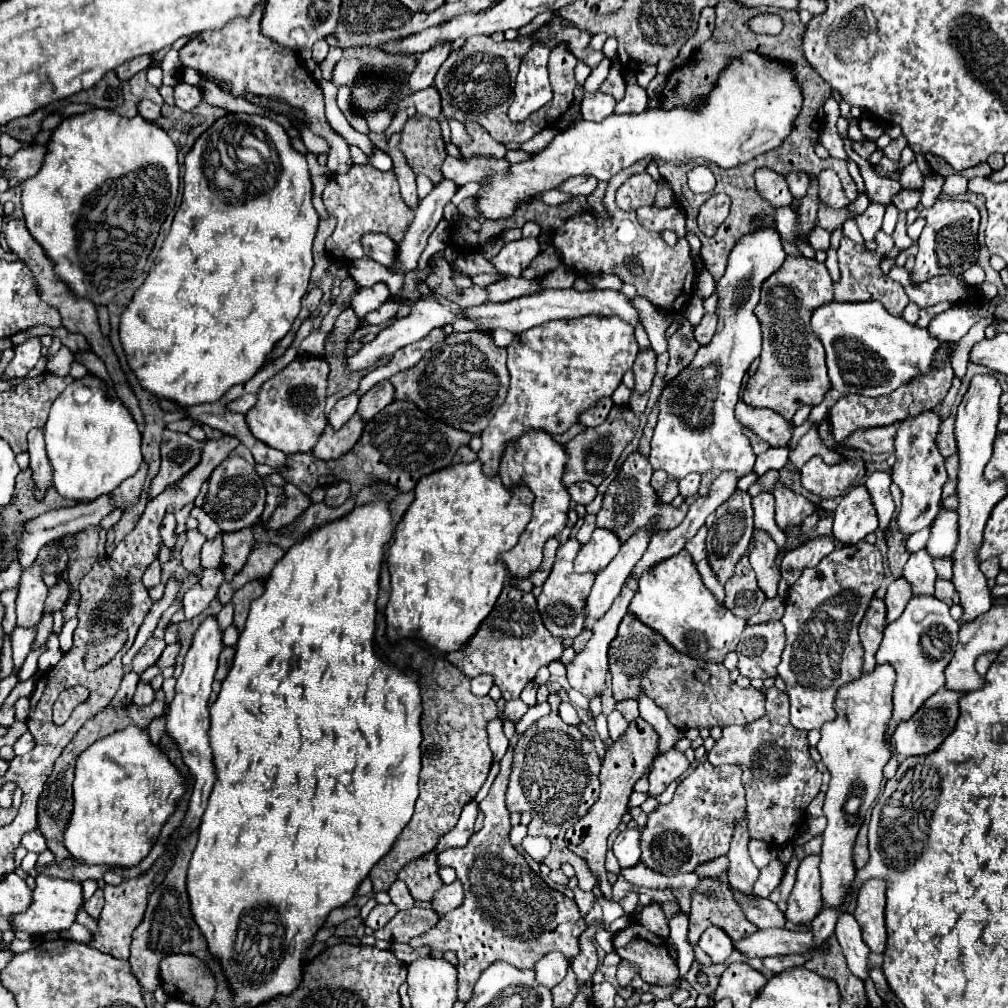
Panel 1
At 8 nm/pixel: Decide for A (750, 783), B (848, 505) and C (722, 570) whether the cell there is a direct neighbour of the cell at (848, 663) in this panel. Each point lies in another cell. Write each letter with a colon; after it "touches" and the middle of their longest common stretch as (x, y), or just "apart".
A: touches (789, 715)
B: touches (850, 544)
C: apart

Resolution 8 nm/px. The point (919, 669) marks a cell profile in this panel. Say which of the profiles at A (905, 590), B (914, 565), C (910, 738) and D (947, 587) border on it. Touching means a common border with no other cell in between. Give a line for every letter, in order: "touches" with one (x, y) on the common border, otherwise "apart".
A: touches (903, 610)
B: touches (923, 594)
C: touches (915, 711)
D: touches (941, 600)

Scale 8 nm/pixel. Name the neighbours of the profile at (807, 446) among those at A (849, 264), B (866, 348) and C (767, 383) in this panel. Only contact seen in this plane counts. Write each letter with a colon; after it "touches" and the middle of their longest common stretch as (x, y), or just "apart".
A: apart
B: touches (799, 440)
C: apart

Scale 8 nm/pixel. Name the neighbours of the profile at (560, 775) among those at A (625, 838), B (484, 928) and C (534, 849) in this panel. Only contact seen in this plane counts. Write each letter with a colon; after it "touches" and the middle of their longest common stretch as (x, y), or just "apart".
A: apart
B: touches (508, 781)
C: touches (545, 837)

